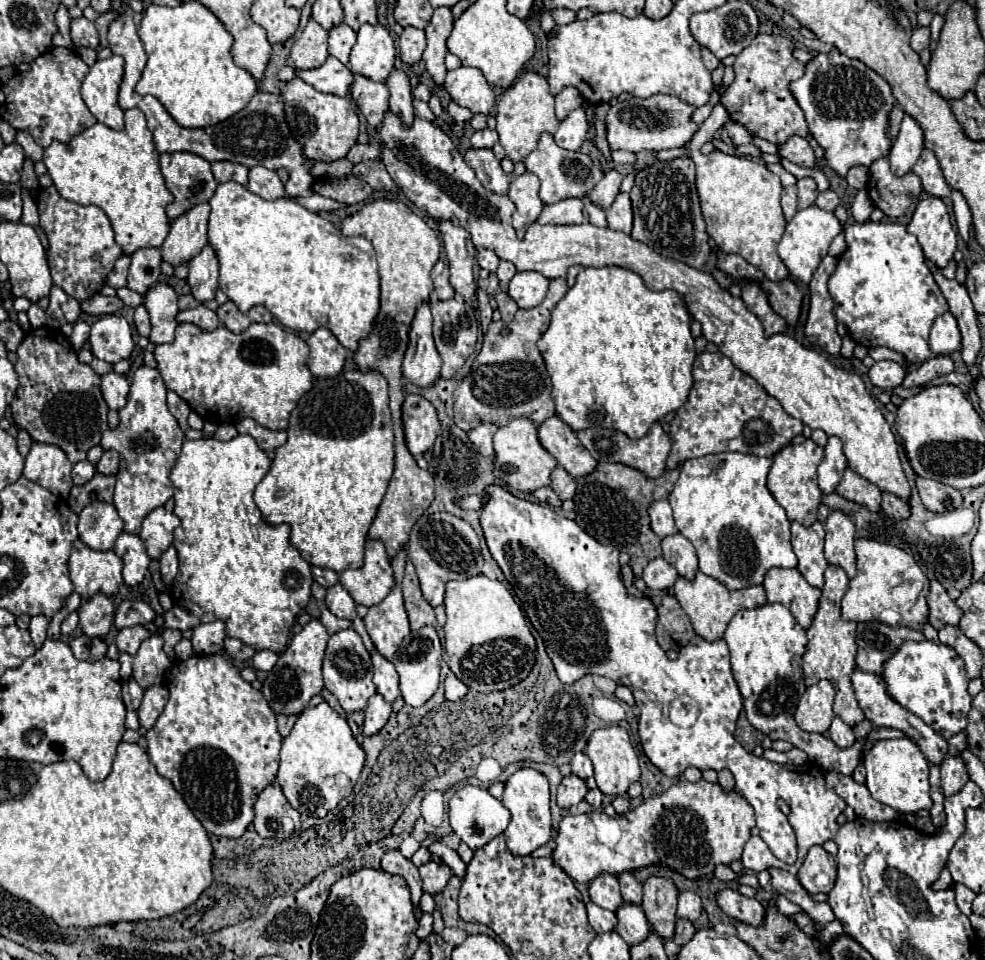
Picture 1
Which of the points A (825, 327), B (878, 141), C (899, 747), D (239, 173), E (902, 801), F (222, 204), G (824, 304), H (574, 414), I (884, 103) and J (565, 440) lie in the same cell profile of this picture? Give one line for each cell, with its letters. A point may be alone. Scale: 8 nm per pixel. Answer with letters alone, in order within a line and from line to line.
A G
B I
C E
D
F
H
J

